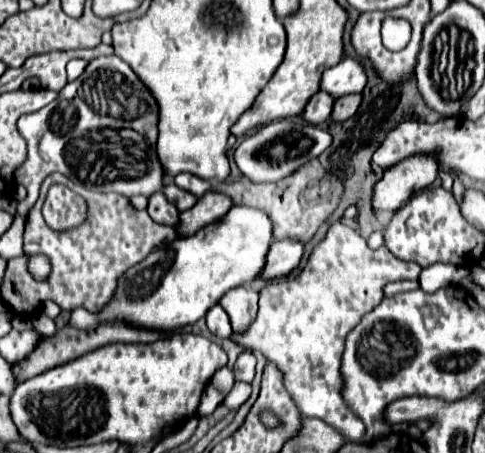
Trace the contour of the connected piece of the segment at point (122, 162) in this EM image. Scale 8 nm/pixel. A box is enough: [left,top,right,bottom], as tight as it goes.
[16,55,166,215]

